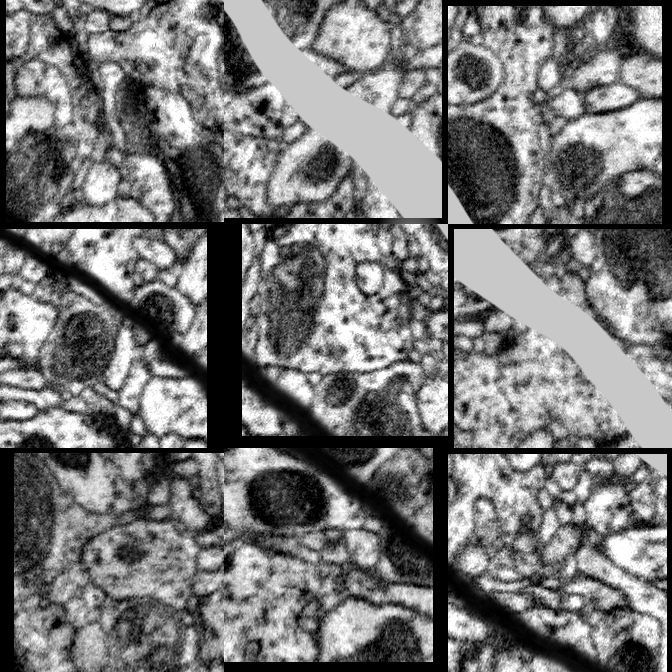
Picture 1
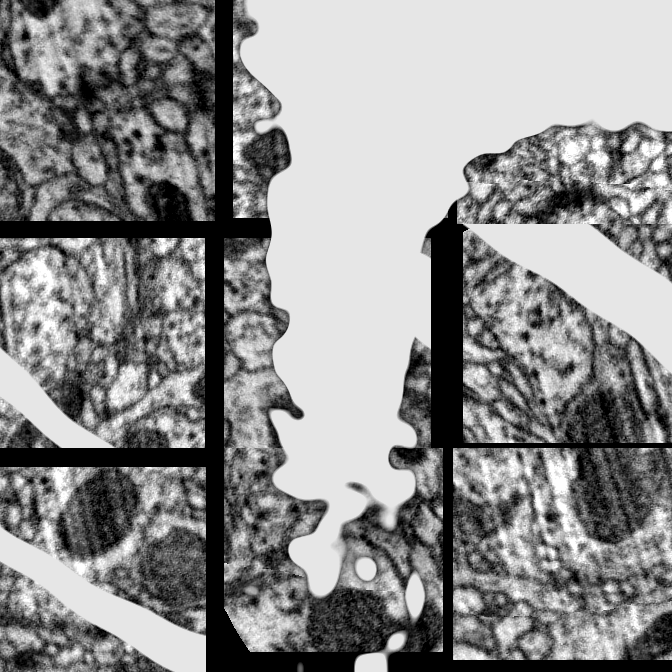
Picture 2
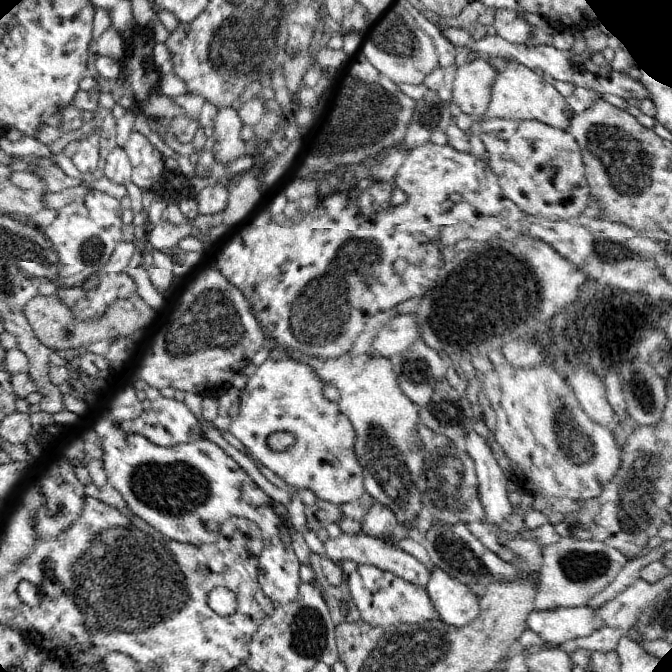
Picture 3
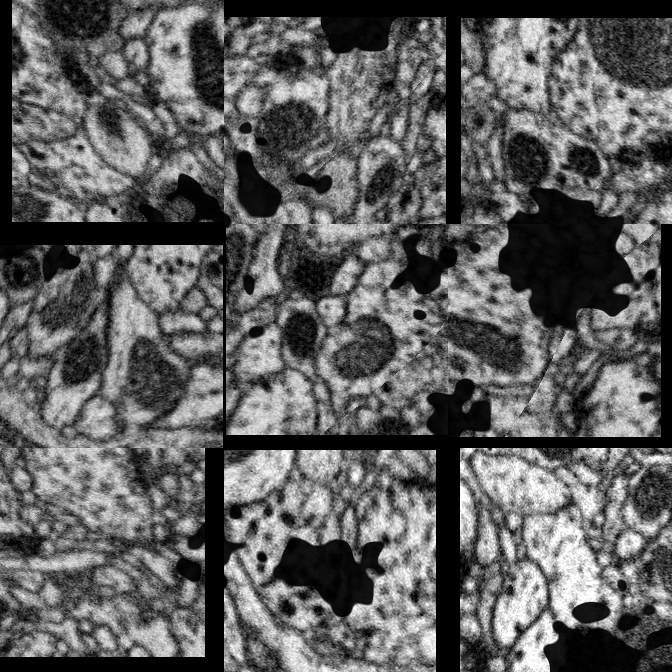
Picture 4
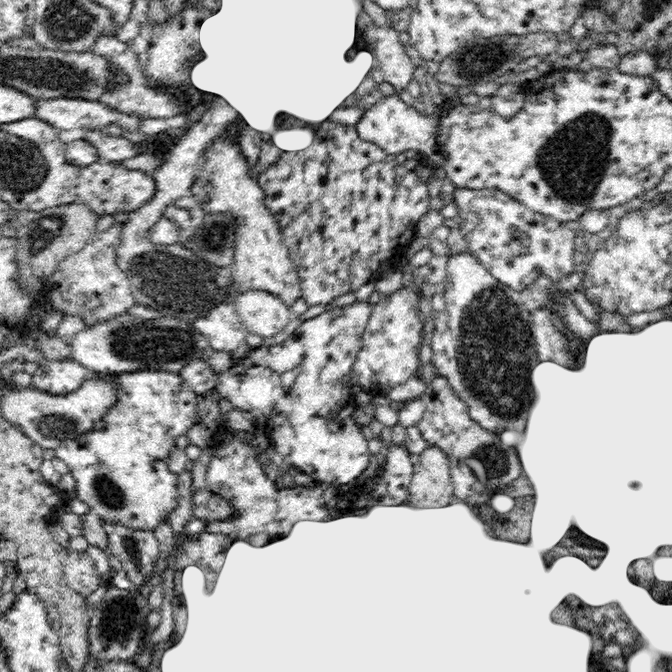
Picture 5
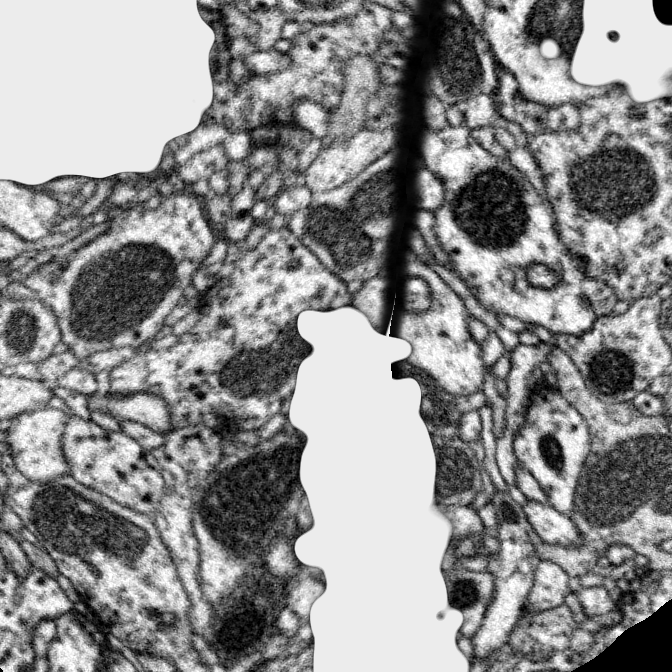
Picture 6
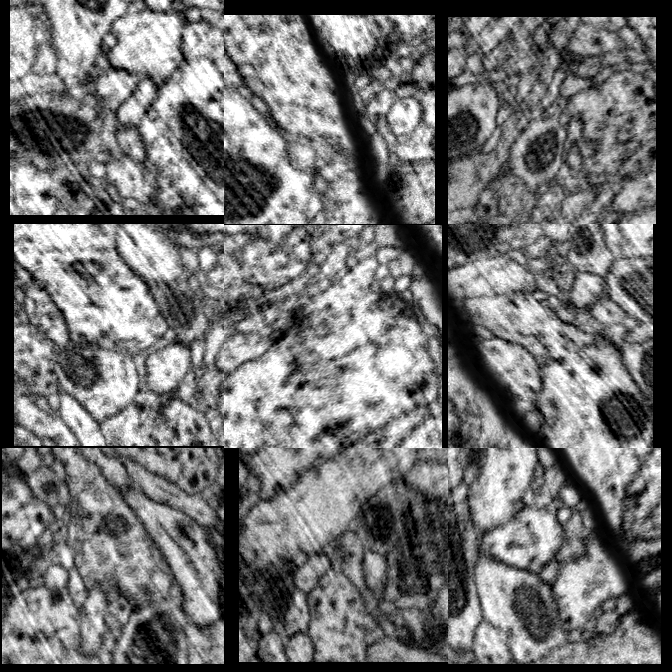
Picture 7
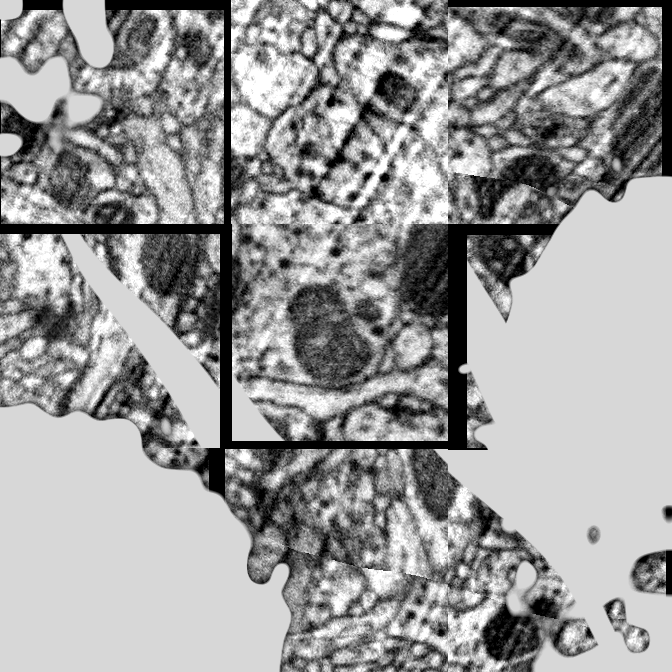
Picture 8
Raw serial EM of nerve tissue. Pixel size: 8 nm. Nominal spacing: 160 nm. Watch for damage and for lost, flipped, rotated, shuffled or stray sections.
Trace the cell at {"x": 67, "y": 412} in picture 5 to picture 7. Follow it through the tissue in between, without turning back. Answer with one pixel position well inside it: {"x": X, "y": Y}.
{"x": 513, "y": 599}

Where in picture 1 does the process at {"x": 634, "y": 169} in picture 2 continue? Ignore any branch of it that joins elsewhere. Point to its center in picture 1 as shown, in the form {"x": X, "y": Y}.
{"x": 503, "y": 399}

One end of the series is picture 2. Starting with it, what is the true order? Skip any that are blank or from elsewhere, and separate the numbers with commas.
2, 1, 6, 3, 8, 4, 7, 5

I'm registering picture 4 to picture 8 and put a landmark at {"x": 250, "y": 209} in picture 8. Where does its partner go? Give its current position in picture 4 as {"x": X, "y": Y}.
{"x": 373, "y": 486}

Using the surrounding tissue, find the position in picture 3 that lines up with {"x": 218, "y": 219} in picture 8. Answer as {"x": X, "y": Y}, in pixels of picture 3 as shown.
{"x": 546, "y": 630}

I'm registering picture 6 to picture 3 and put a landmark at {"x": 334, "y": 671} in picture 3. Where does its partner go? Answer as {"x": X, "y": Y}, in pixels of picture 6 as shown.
{"x": 643, "y": 410}

